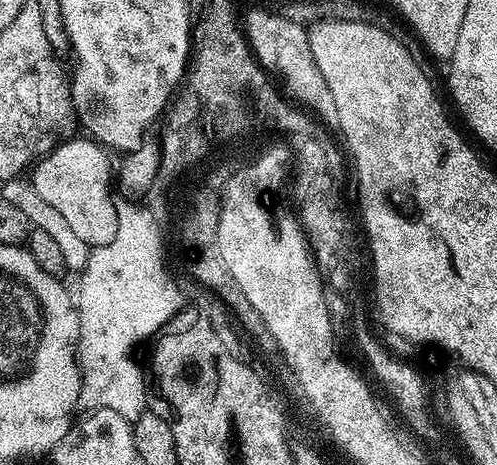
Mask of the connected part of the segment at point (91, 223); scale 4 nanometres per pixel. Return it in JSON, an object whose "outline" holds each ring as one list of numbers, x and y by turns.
{"outline":[[79,138,68,139,38,160,29,178,45,202,53,205,53,209,57,209,61,217,65,217,65,222,94,249,109,245,109,241,117,237,116,196,111,195,113,163,111,167,107,160,108,152,94,139]]}

